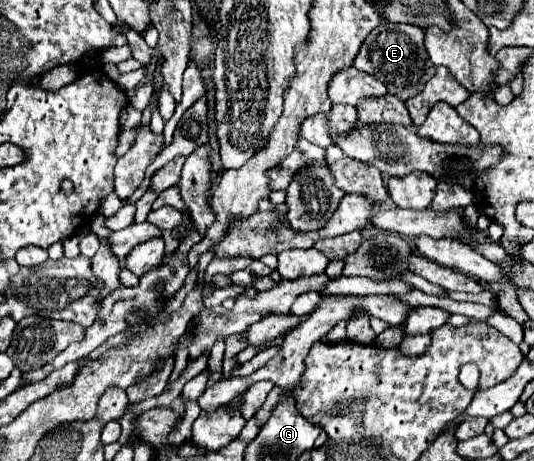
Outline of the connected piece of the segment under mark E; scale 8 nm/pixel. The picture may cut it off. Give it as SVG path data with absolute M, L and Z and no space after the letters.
M383 23L369 33L369 37L363 41L353 67L361 71L379 71L379 79L387 85L391 95L397 95L401 101L407 101L409 97L415 97L421 93L425 83L433 77L435 65L429 61L427 49L425 49L425 31L415 25L405 23Z

